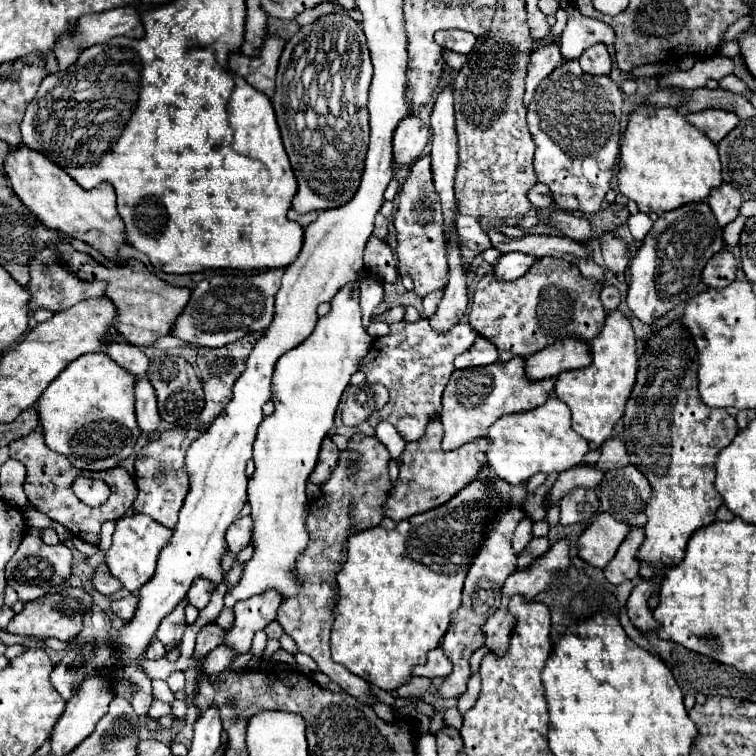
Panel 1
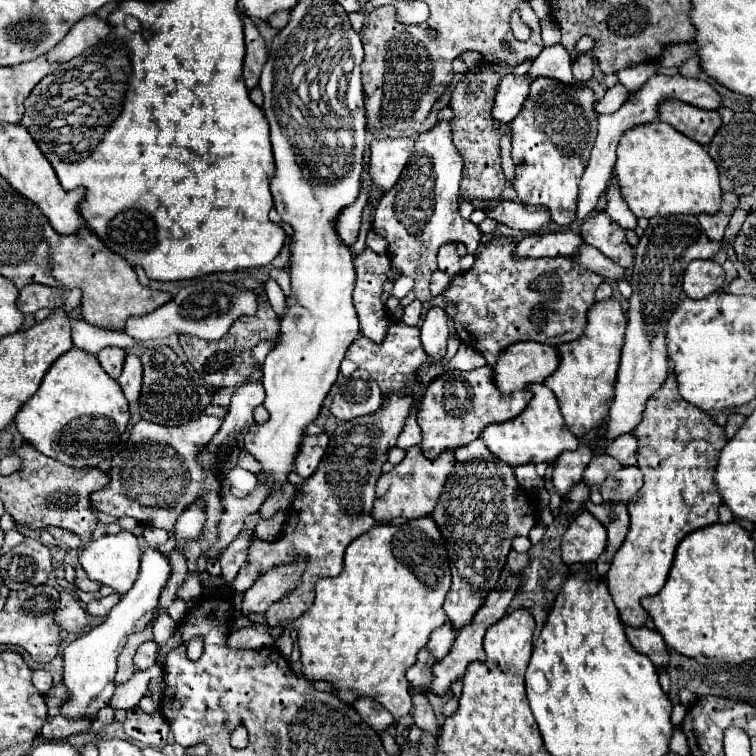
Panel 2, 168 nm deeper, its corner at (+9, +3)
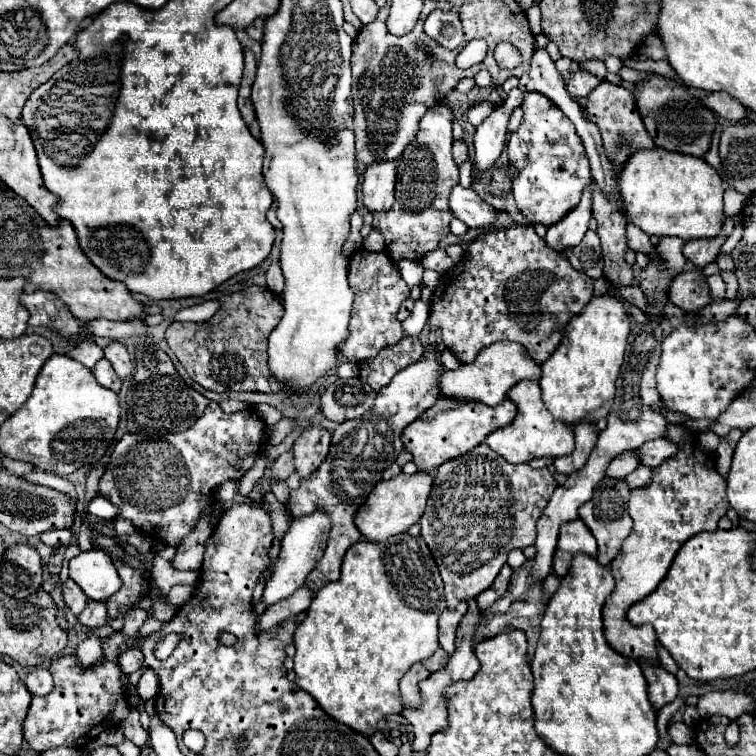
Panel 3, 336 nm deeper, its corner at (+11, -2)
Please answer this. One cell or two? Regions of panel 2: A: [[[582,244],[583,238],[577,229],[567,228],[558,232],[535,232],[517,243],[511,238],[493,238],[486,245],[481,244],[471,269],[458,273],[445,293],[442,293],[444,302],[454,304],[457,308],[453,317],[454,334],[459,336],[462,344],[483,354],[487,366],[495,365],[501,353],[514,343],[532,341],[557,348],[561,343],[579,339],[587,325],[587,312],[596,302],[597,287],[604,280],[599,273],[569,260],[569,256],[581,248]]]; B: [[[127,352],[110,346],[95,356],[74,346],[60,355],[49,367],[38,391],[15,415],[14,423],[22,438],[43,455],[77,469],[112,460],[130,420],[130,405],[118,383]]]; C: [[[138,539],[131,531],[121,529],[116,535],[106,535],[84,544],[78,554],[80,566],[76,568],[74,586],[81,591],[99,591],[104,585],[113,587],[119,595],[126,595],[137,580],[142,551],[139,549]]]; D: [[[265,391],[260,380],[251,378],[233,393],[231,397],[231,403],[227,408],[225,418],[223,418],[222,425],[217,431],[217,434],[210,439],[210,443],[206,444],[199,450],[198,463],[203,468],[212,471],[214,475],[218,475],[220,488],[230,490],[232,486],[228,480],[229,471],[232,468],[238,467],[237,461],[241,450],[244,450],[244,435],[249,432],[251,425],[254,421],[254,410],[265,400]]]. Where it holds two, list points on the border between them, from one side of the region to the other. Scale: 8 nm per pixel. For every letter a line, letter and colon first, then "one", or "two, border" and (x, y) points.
A: two, border (516, 243), (512, 251), (515, 259), (538, 258), (546, 255), (561, 255), (568, 258)
B: two, border (96, 356), (100, 365), (117, 380)
C: two, border (80, 565), (89, 577), (103, 585)
D: one

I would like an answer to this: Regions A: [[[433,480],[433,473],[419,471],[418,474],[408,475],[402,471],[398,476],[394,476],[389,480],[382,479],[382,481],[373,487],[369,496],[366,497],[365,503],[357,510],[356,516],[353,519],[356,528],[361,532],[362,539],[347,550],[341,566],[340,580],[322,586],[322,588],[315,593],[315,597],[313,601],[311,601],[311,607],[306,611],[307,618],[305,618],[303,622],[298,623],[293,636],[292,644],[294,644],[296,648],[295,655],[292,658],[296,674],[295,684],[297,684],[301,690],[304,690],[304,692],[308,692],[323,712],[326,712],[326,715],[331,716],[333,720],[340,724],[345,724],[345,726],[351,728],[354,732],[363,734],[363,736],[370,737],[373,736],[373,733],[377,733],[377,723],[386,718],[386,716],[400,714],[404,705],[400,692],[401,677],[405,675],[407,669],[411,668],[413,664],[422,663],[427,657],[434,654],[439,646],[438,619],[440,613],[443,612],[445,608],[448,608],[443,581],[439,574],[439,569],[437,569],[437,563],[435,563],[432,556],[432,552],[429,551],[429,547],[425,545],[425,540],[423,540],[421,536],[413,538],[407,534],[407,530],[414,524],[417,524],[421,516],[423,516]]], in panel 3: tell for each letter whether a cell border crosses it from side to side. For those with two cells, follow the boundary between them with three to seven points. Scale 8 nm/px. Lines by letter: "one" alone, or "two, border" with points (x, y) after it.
A: two, border (406, 533), (397, 533), (380, 541), (362, 539)

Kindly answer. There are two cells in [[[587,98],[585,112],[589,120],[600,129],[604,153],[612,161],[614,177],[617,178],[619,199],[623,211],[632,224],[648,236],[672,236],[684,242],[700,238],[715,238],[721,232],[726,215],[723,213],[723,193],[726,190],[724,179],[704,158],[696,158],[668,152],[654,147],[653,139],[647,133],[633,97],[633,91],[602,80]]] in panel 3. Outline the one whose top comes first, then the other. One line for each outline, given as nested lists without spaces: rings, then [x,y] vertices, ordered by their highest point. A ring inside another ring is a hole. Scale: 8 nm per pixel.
[[[602,80],[597,88],[593,89],[587,98],[585,112],[589,120],[600,129],[604,153],[612,161],[614,177],[619,177],[630,156],[639,150],[654,148],[653,139],[647,133],[641,115],[638,112],[633,97],[633,91]]]
[[[659,147],[639,150],[629,157],[617,177],[617,183],[623,211],[627,213],[629,221],[648,236],[672,236],[688,242],[700,238],[715,238],[723,228],[726,219],[723,213],[723,193],[726,190],[724,179],[704,158],[668,152]]]

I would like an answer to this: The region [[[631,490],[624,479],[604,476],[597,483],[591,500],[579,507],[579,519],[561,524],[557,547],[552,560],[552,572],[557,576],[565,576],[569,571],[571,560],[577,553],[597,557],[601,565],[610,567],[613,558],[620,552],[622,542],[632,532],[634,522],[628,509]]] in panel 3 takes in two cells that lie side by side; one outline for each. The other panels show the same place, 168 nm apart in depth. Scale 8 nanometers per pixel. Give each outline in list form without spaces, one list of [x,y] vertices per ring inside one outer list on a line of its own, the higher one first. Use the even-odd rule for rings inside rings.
[[[604,476],[600,480],[600,483],[597,483],[591,500],[588,500],[579,507],[579,519],[589,528],[590,534],[593,534],[596,540],[598,548],[596,557],[601,565],[610,567],[613,558],[620,552],[622,542],[632,532],[634,522],[631,519],[628,509],[630,493],[631,490],[626,480]]]
[[[581,519],[561,524],[557,547],[552,560],[552,572],[557,576],[565,576],[569,571],[571,560],[577,553],[596,557],[598,552],[596,540],[589,528]]]

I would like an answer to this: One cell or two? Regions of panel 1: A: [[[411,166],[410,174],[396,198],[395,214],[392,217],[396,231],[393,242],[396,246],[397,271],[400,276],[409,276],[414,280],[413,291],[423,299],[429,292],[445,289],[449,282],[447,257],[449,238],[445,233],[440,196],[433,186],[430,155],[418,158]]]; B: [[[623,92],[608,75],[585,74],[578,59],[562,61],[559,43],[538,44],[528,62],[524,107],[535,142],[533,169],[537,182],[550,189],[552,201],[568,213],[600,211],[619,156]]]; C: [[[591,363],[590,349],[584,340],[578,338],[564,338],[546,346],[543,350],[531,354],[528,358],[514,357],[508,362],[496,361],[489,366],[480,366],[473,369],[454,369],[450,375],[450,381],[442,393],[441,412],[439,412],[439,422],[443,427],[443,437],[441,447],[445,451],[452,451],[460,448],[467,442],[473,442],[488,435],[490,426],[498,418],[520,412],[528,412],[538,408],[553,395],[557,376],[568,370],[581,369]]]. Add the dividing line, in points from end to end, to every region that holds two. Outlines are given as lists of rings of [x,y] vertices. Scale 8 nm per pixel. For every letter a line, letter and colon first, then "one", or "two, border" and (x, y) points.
A: one
B: two, border (562, 61), (535, 88), (531, 102), (527, 107)
C: two, border (525, 359), (523, 369), (528, 379), (536, 381), (547, 377), (556, 377)

